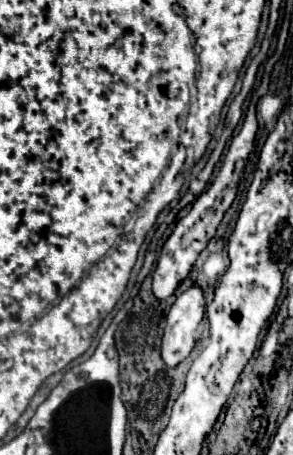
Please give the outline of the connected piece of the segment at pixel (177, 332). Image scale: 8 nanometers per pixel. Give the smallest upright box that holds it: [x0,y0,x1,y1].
[162,285,204,367]

